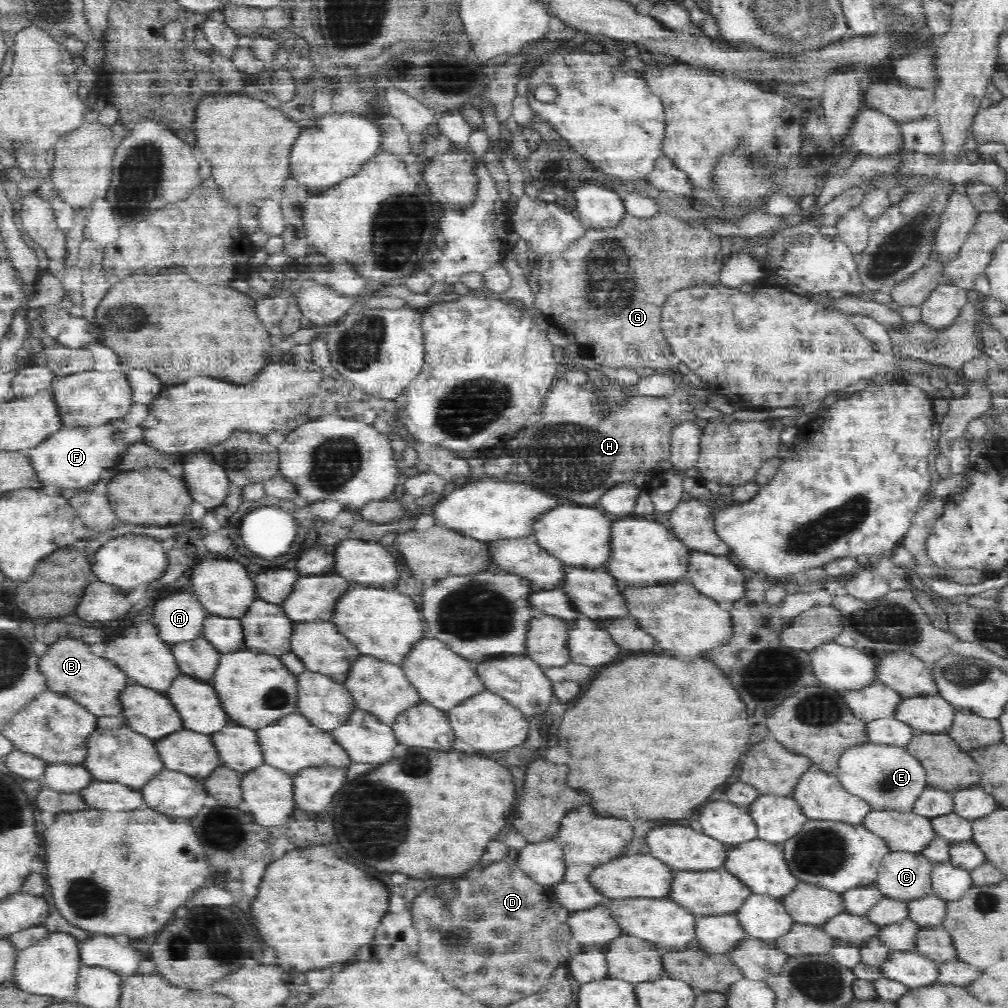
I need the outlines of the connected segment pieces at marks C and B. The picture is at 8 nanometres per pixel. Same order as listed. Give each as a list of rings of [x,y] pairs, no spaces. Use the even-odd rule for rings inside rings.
[[[890,851],[881,862],[876,884],[885,896],[906,901],[920,899],[932,893],[931,874],[935,863],[918,852]]]
[[[66,637],[57,640],[42,656],[40,667],[43,675],[46,676],[48,689],[71,694],[99,717],[125,716],[126,706],[122,705],[122,692],[133,683],[132,678],[122,668],[118,668],[109,657],[92,654],[88,644]]]

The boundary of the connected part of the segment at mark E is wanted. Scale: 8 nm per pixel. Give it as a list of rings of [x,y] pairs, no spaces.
[[[867,743],[845,750],[840,766],[834,769],[848,792],[867,800],[873,810],[890,809],[910,812],[922,791],[929,786],[922,762],[906,748],[888,744]]]

